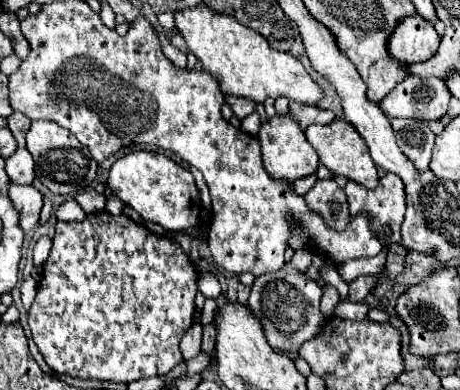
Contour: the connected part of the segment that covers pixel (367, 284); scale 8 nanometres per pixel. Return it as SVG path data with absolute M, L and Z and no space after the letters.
M358 277L358 279L354 279L354 281L350 283L348 301L352 301L352 303L360 303L360 301L364 301L366 295L368 295L376 285L378 285L378 279L374 279L374 277L370 277L370 279L366 279L366 277Z

